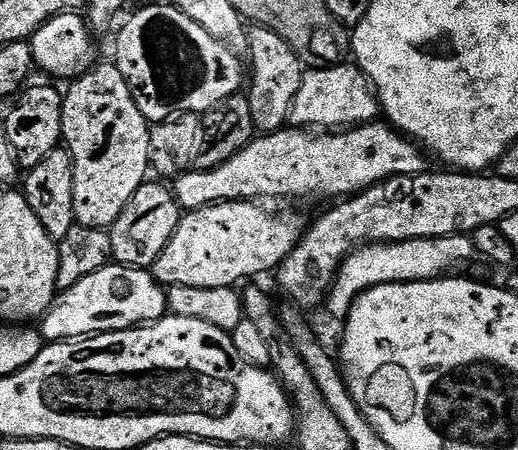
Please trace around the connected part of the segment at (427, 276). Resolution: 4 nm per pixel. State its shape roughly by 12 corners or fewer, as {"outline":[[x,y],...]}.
{"outline":[[470,234],[368,243],[339,265],[325,308],[362,291],[422,283],[476,258]]}

